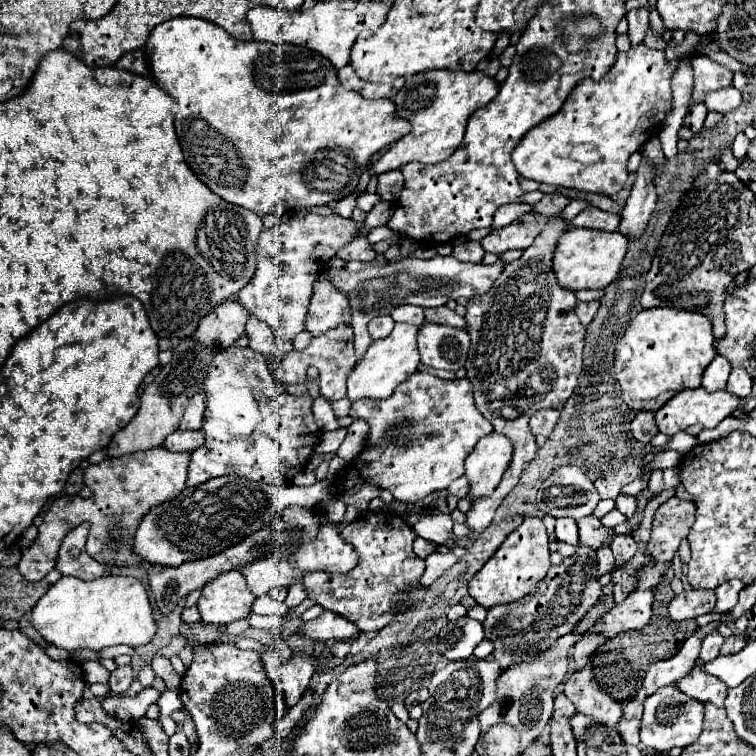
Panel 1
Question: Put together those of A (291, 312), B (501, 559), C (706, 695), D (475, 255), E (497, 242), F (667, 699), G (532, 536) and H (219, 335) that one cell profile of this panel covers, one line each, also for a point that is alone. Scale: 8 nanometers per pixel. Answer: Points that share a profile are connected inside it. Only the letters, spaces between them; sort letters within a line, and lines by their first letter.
A
B G
C
D
E
F
H

